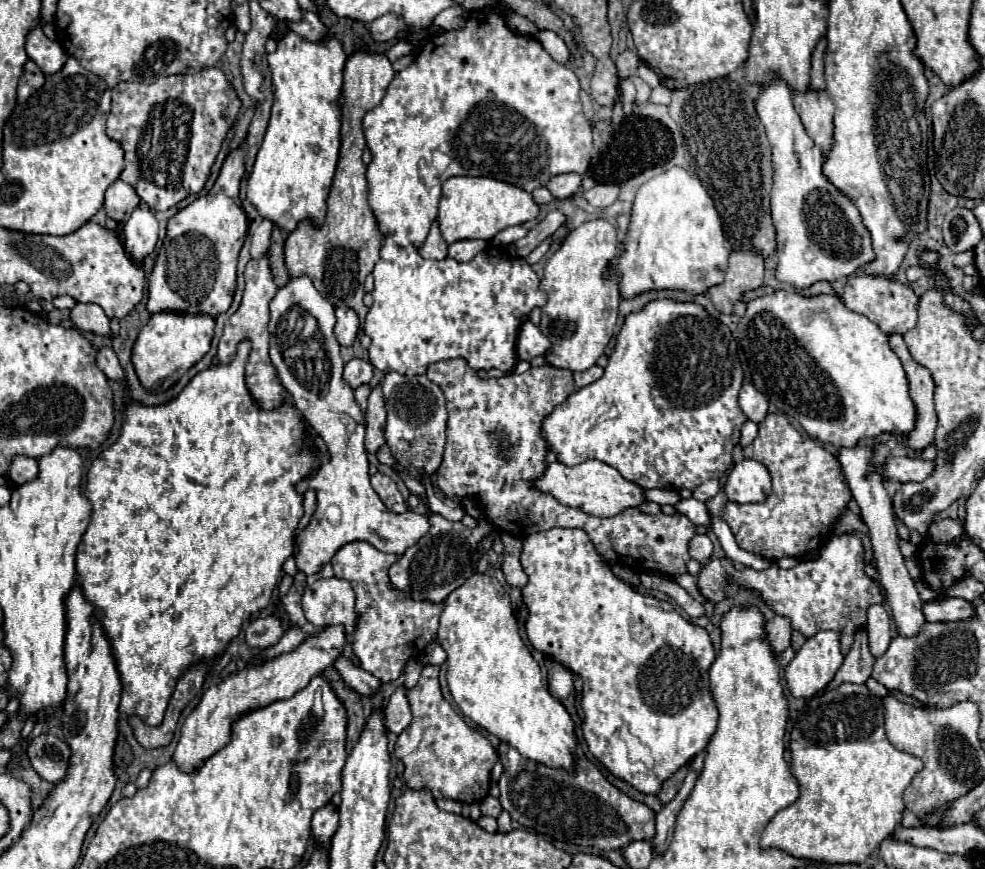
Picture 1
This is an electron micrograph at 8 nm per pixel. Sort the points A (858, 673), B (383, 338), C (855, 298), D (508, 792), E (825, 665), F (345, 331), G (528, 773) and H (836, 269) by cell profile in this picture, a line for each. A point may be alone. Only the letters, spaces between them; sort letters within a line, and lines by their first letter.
A
B
C
D G
E
F
H

